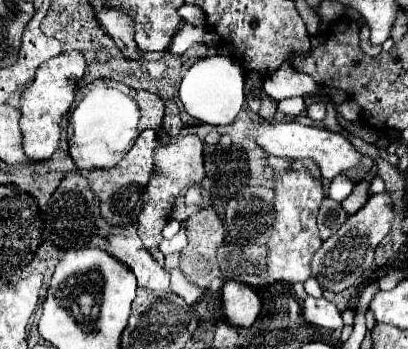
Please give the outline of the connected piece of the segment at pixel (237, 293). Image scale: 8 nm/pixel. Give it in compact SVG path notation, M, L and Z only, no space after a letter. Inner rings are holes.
M228 281L228 323L234 327L250 327L260 315L262 299L254 287Z

